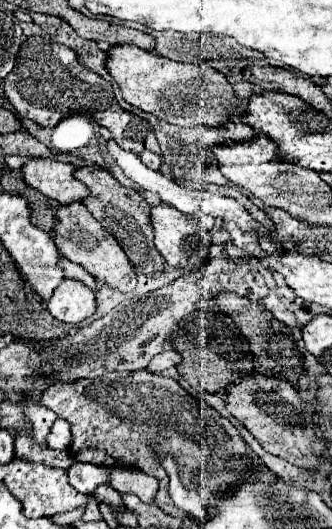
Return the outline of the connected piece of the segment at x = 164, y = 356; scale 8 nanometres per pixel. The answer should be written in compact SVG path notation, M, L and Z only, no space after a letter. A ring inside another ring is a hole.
M164 350L164 352L160 352L158 356L154 356L154 358L150 360L148 370L154 372L154 374L160 374L162 370L166 370L166 368L170 368L170 366L180 364L180 360L182 360L182 356L178 356L178 352L174 352L174 350Z

